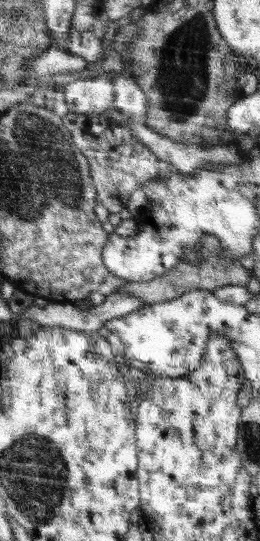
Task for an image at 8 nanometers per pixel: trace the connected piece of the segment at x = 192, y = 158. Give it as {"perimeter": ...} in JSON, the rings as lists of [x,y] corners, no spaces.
{"perimeter":[[[137,118],[127,119],[127,128],[147,146],[161,162],[170,163],[183,175],[203,167],[228,166],[240,162],[237,146],[223,144],[200,148],[199,145],[175,141],[161,135]]]}

